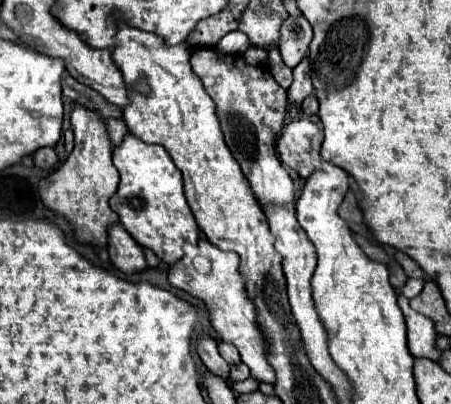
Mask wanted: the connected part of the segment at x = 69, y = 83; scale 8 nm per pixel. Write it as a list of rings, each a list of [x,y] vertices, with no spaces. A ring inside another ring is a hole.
[[[68,72],[64,74],[64,80],[62,80],[62,92],[64,92],[64,96],[66,98],[70,98],[72,102],[78,102],[78,104],[84,104],[86,108],[94,108],[94,110],[98,110],[104,118],[122,118],[122,110],[120,108],[116,108],[114,104],[110,104],[110,102],[106,102],[96,90],[92,90],[90,86],[84,86],[84,84],[80,84],[78,80],[74,80]]]

